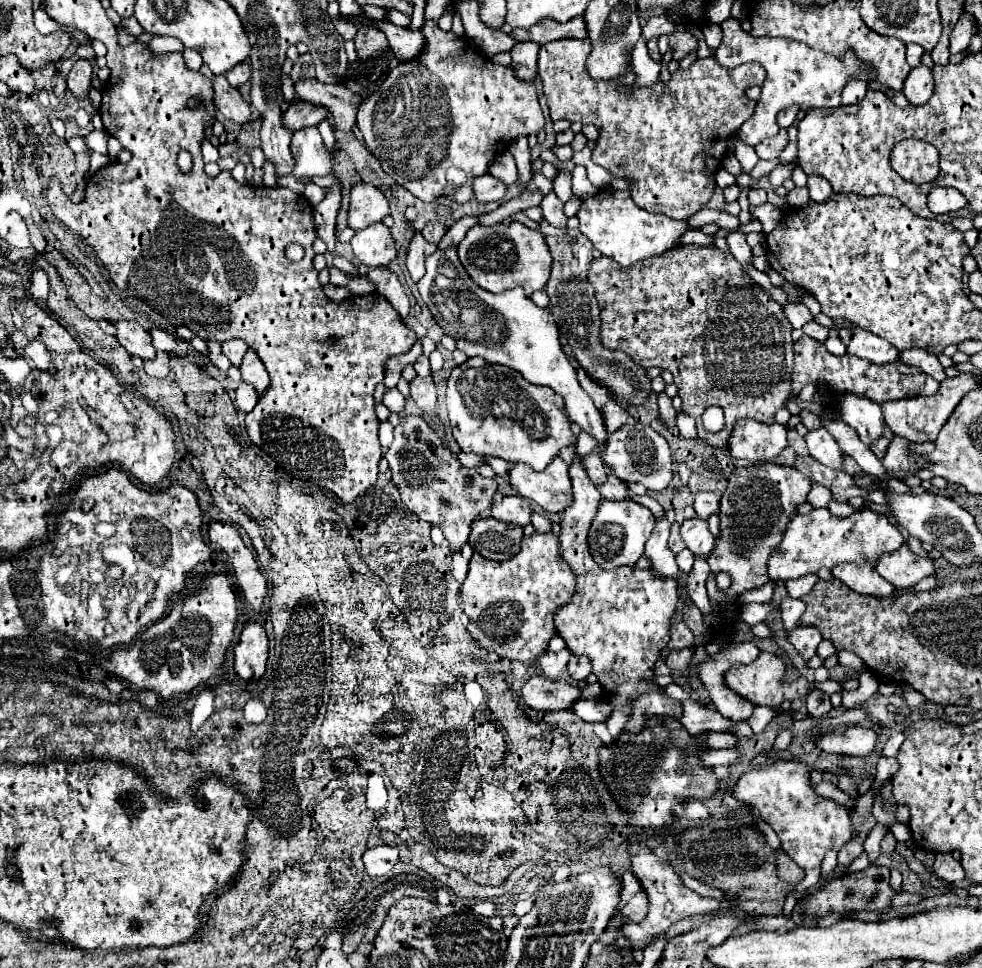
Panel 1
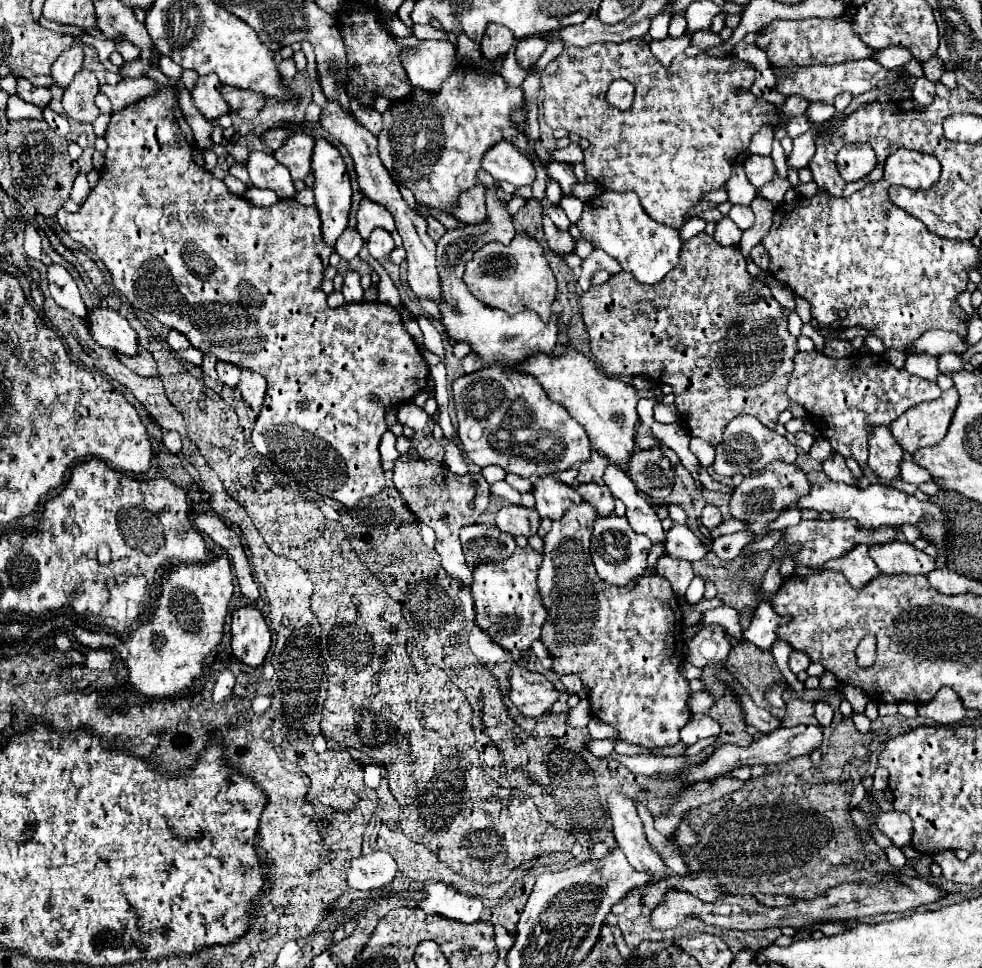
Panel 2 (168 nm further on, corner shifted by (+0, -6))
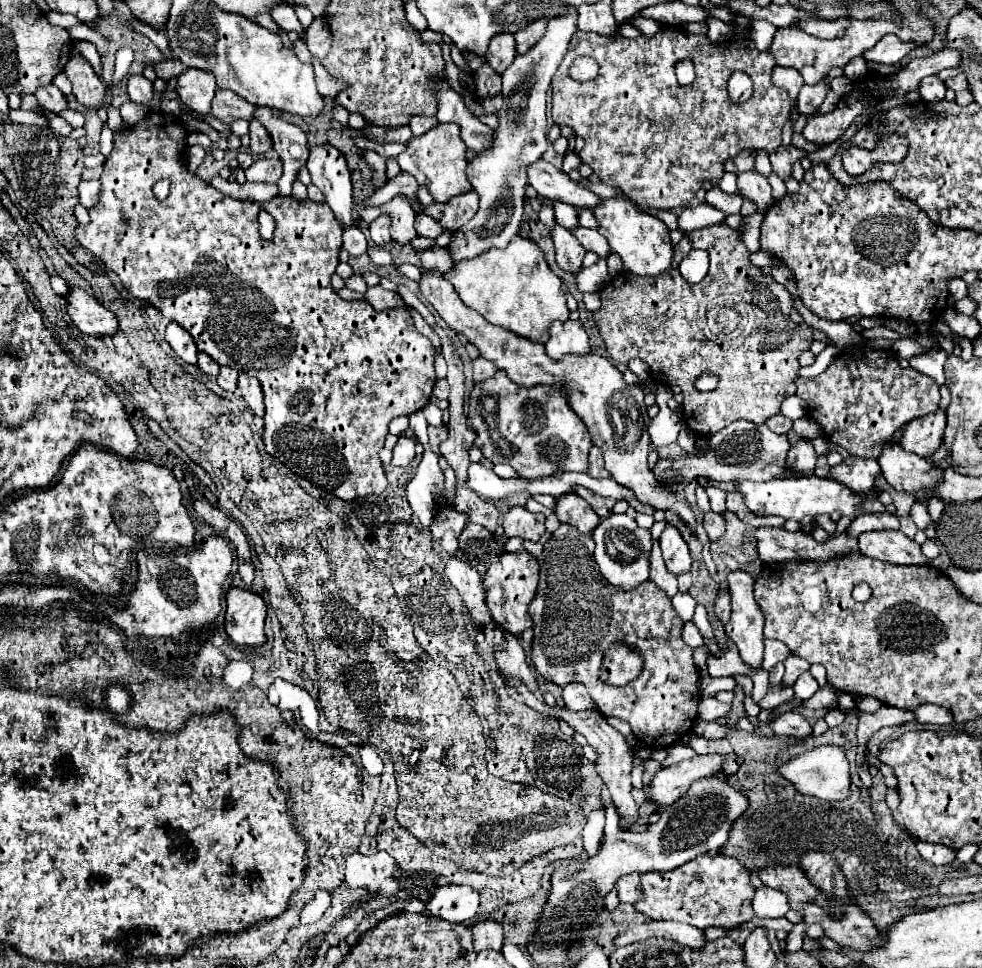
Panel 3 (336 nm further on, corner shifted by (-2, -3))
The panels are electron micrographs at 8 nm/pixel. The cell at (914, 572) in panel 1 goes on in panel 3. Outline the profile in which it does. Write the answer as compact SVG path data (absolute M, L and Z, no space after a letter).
M900 530L862 534L862 538L858 538L858 546L864 556L890 562L890 564L928 564L930 562L922 554L920 544L906 538Z

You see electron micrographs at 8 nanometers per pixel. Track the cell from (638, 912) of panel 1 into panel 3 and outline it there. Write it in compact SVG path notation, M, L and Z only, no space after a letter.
M630 874L630 876L618 880L618 898L620 898L620 902L628 902L628 904L636 904L642 898L638 874Z

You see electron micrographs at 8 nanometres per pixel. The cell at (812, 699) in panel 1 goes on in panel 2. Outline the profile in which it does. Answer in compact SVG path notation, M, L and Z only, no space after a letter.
M816 703L816 719L822 727L828 727L832 723L832 707L826 703Z

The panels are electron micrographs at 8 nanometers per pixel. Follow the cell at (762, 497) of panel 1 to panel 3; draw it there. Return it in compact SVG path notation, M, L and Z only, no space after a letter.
M802 440L798 442L796 446L792 446L788 450L788 458L786 458L786 466L798 474L804 474L804 476L810 476L814 474L814 464L816 464L816 458L818 454L814 452L812 444L808 440Z

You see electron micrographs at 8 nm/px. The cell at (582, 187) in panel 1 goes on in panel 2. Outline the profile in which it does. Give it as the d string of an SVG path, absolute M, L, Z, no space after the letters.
M550 161L550 165L548 165L548 173L550 173L552 179L556 179L556 181L560 183L560 187L564 189L564 193L570 193L570 187L572 187L574 183L578 183L576 177L574 177L572 165L568 165L568 163Z

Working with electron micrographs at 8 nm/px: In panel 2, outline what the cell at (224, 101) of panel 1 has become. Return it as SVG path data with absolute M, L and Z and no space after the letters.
M216 75L198 77L190 95L192 95L194 107L206 119L218 119L218 117L224 115L224 111L228 111L228 105L220 95L220 81L218 81Z

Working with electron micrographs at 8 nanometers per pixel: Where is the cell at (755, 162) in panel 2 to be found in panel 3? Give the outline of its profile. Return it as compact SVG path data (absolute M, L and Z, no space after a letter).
M748 170L738 174L738 188L740 196L750 198L756 202L758 212L764 212L772 204L772 194L770 194L770 182L764 174L758 170Z

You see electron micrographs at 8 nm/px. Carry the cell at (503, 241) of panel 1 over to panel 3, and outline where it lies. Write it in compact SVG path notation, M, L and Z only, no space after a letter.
M514 236L504 250L494 248L472 260L462 260L446 272L446 280L454 286L460 300L490 324L508 328L534 342L546 344L552 322L568 320L562 278L548 268L542 250L530 238Z

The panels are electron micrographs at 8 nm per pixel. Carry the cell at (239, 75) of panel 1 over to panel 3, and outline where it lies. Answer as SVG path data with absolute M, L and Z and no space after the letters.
M216 90L214 96L214 106L212 106L212 116L230 124L236 118L246 118L250 120L254 116L258 106L246 102L242 96L230 92L230 90Z

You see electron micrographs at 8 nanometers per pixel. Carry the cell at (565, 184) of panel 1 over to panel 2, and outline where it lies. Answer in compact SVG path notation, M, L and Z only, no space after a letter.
M564 195L564 197L562 197L562 201L560 201L560 207L562 207L562 209L564 209L564 213L568 215L568 219L570 219L572 223L576 223L576 221L580 219L580 213L582 213L584 203L582 203L580 199L576 199L576 197Z

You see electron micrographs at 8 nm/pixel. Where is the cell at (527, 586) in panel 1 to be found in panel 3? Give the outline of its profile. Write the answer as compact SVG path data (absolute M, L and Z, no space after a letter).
M528 550L518 552L504 552L496 564L490 564L486 570L486 576L482 580L486 586L486 606L492 616L492 620L512 636L522 634L524 630L532 628L534 622L528 614L528 604L536 594L538 586L538 562Z

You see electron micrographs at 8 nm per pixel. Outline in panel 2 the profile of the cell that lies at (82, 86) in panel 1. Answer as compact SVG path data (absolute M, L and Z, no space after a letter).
M80 69L72 83L64 91L64 109L66 115L74 121L86 121L94 123L94 119L100 115L94 97L98 95L100 83L96 75L90 69Z

